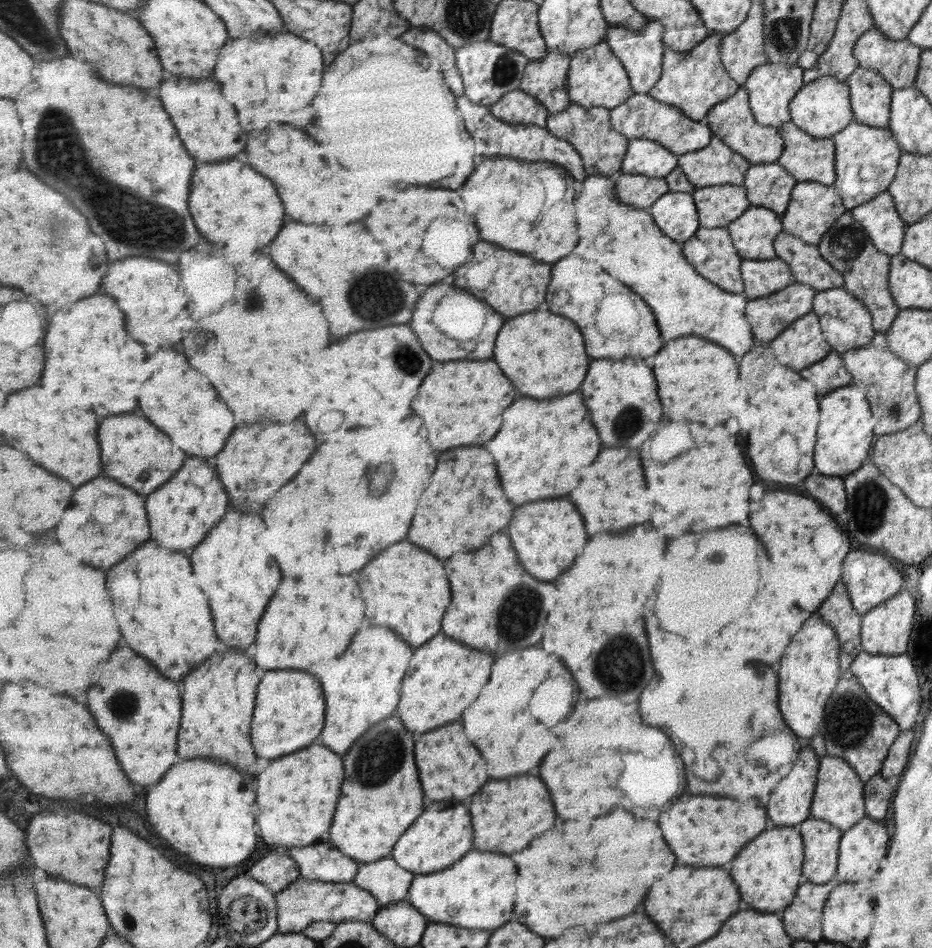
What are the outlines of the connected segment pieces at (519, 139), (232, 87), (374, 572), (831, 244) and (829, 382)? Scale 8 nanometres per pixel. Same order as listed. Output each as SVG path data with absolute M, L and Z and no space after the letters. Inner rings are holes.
M467 95L458 97L457 106L459 106L465 117L468 131L475 139L476 153L479 159L486 156L503 155L504 157L524 161L543 160L567 168L567 171L575 176L578 186L587 178L586 165L578 149L570 141L555 136L549 129L537 125L507 123L499 119L498 116L493 115L490 107L475 103Z
M285 30L277 35L255 36L253 39L232 38L223 47L222 56L213 76L219 82L225 82L223 94L235 104L241 124L249 134L261 132L269 122L287 122L299 128L309 124L311 116L307 114L307 108L313 104L325 74L323 50L317 44ZM291 64L297 64L297 74L285 82L283 72ZM285 88L289 88L289 92L285 92Z
M413 542L385 548L359 572L359 586L367 596L367 616L377 626L389 626L413 646L429 642L441 632L441 620L451 604L451 586L443 562Z
M851 209L843 211L843 214L823 233L816 247L823 259L843 276L843 289L867 307L867 311L871 313L873 330L885 332L899 312L888 291L887 276L890 260L885 253L873 247L863 227L853 221Z
M829 351L821 360L810 364L799 371L799 376L815 384L817 394L825 394L833 388L851 383L851 375L843 367L843 359L837 351Z

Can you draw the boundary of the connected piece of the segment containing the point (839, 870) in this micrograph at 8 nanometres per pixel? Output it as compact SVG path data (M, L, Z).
M863 816L853 827L843 831L838 842L836 873L833 879L837 883L847 884L871 878L877 872L880 860L887 852L889 838L885 832L885 827L881 823L867 816Z

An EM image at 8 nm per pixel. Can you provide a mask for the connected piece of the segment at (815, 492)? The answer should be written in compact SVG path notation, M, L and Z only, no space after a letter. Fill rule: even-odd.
M809 474L805 480L805 492L819 500L827 510L839 514L845 510L845 491L842 479L821 474Z

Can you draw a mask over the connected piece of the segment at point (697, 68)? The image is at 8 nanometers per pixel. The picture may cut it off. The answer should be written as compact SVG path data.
M725 34L709 35L694 50L681 52L666 47L663 60L663 73L660 82L648 93L648 96L683 109L683 114L696 121L704 121L713 104L730 99L738 89L725 70L721 59L721 38Z

